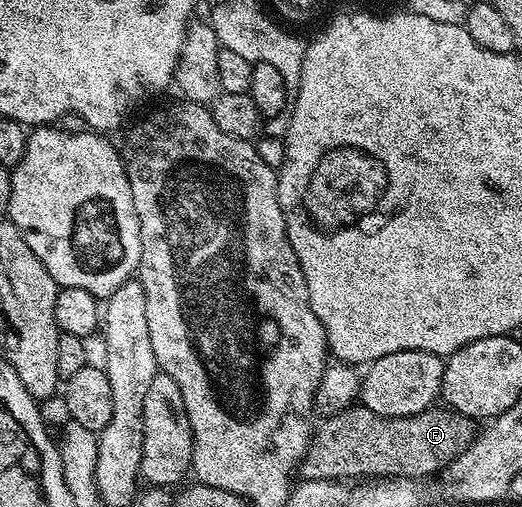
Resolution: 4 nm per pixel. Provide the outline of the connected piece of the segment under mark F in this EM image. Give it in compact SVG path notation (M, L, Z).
M354 405L352 407L347 407L344 411L337 412L335 415L328 415L322 420L323 424L321 424L320 427L318 424L317 430L312 434L311 443L307 447L305 457L299 462L298 470L302 472L314 469L312 472L317 474L318 478L332 481L344 481L343 479L355 479L354 481L359 481L364 477L396 477L399 479L426 480L428 477L438 476L440 472L442 472L444 468L449 467L452 461L461 453L465 453L465 449L471 447L471 443L474 441L477 434L477 423L476 420L471 419L468 415L462 415L459 411L450 409L442 409L443 411L437 410L438 409L430 409L413 416L379 416L365 406Z

